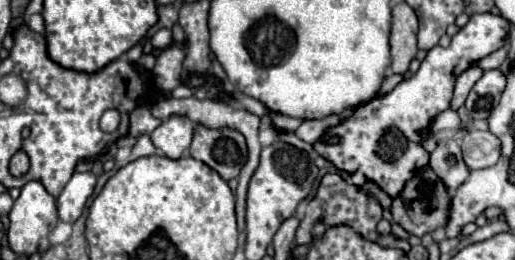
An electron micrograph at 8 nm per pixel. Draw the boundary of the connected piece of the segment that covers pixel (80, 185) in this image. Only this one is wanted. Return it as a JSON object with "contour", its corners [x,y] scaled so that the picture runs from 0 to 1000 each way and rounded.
{"contour":[[[146,662],[138,677],[138,692],[130,700],[130,715],[111,762],[111,815],[115,815],[118,854],[142,862],[157,831],[169,785],[169,762],[181,746],[184,692],[188,685],[181,662],[161,662],[161,669]]]}

